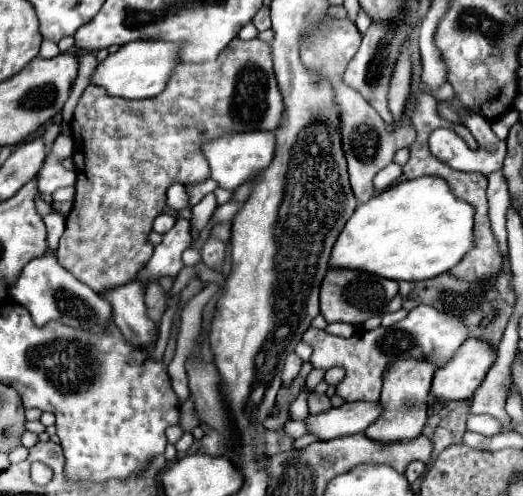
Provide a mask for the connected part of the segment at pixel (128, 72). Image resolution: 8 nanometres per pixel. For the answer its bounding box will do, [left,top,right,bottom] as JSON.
[90,41,178,99]

